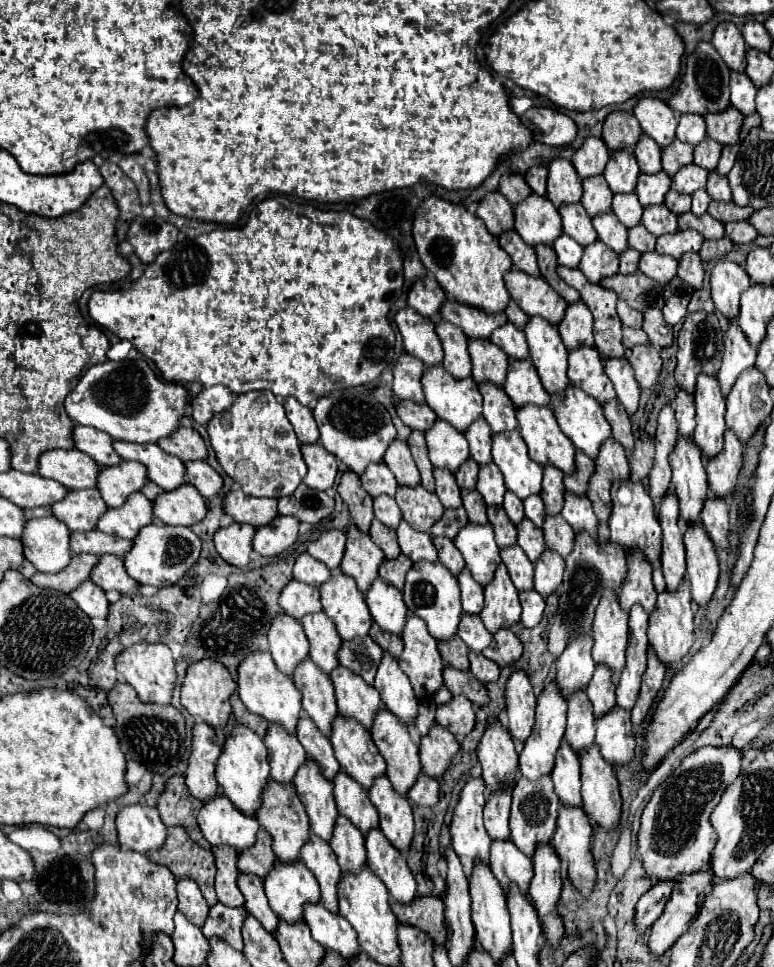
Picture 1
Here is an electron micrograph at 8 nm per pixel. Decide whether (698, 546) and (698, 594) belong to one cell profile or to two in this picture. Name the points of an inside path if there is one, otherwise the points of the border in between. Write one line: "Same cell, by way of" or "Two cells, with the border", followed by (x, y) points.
Same cell, by way of (702, 582)

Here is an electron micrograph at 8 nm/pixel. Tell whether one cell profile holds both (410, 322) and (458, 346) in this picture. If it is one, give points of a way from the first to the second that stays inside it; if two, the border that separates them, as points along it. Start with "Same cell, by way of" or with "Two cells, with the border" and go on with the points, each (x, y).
Two cells, with the border (436, 319), (436, 334), (438, 334), (438, 338), (441, 340), (441, 345), (444, 351), (443, 362), (441, 363), (441, 365)

